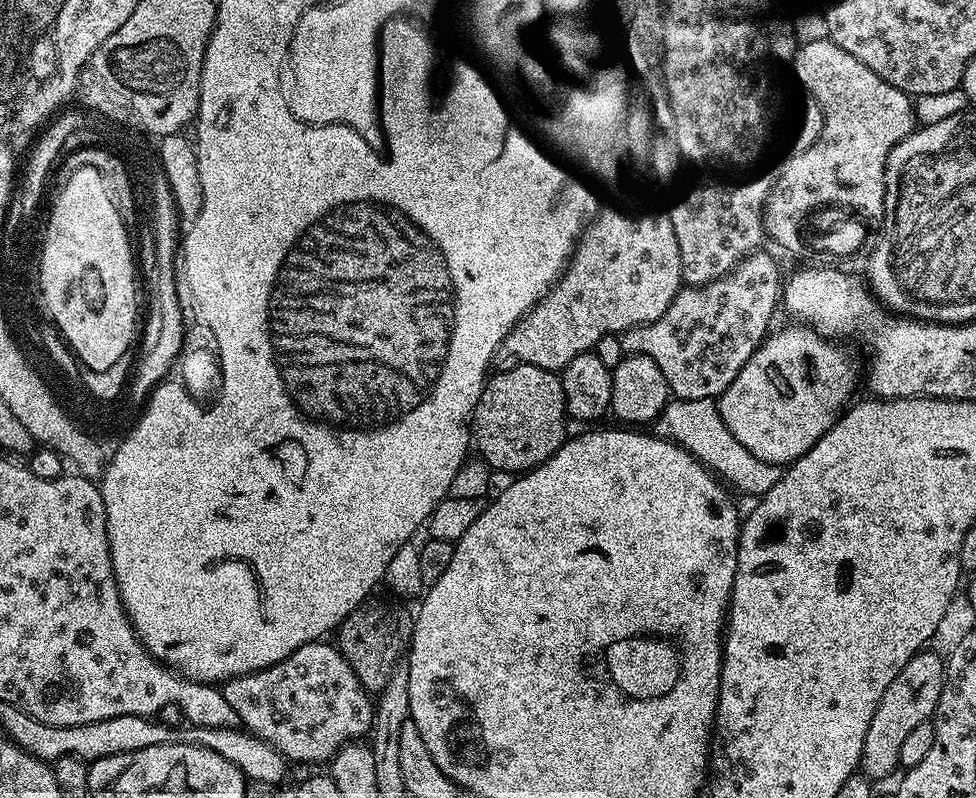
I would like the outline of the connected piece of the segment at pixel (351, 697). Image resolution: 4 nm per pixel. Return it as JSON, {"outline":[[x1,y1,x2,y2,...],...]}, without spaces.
{"outline":[[328,642,304,644,294,650,294,654,282,658,282,662,237,676,222,688,226,702,230,702,234,714,238,714,240,724,258,739,278,749,290,762,320,764,323,760,331,761,341,746,359,741,373,731,373,697,364,689,339,647,332,645,331,648,324,643]]}

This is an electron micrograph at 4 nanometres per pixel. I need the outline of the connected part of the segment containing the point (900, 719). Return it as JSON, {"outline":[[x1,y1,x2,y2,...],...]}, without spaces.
{"outline":[[928,651,914,653,910,662,902,666,898,678,894,678,894,682,886,686,878,702,878,710,874,710,874,718,870,718,870,730,866,730,864,743,862,772,873,782,886,779,892,771,900,768,902,742,912,733,914,726,931,721,935,717,938,698,944,685,946,660,943,655]]}

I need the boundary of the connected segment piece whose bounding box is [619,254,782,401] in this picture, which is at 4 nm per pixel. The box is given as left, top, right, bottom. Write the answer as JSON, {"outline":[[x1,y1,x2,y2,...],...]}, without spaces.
{"outline":[[756,254,735,272,705,286,684,286,674,298,670,310,661,320,623,333,619,337,625,353,645,356,662,370,668,391,677,400,715,401,738,378,738,374,764,343,773,327,772,315,782,304,782,276,772,256]]}

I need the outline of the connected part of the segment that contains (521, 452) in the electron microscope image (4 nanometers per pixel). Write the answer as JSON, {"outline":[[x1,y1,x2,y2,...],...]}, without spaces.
{"outline":[[519,362,511,366,513,368,508,368,505,372,498,373,497,376,496,373,489,375,472,415,470,436,474,441,475,451,476,448,480,451,479,459,489,469,496,472,498,470,512,472,511,474,523,474,538,467,539,464,545,464,564,445,566,409,562,382,557,373]]}

